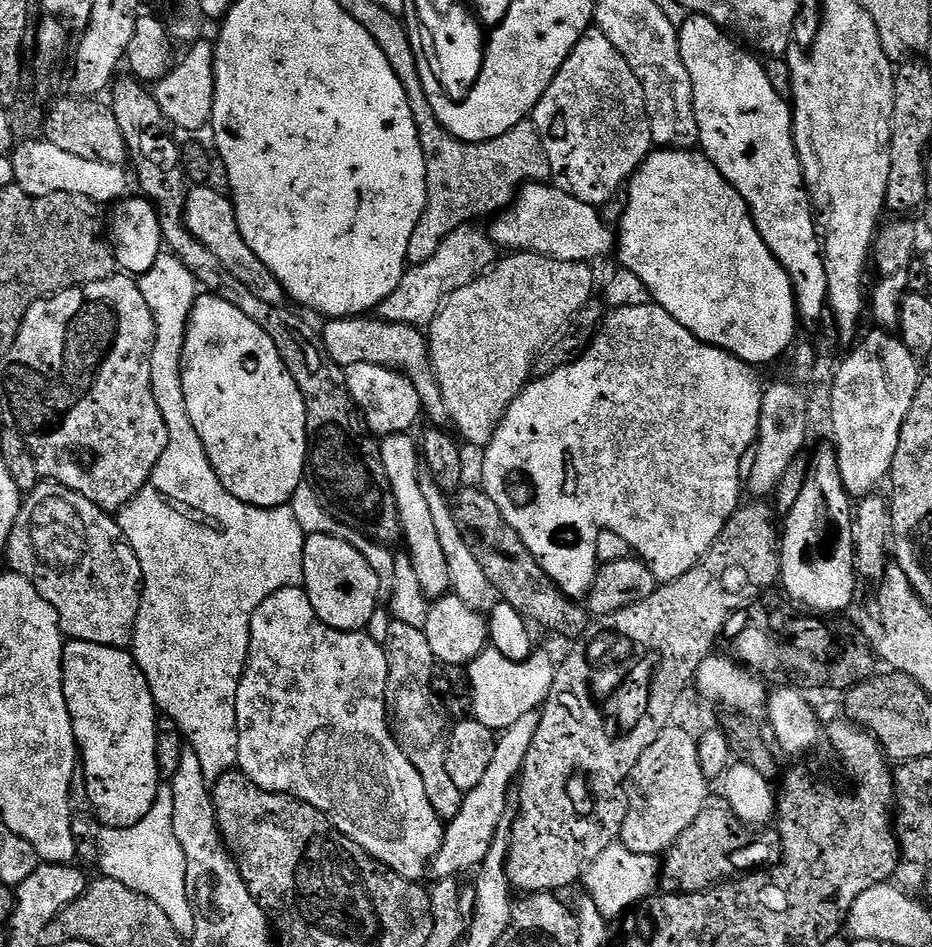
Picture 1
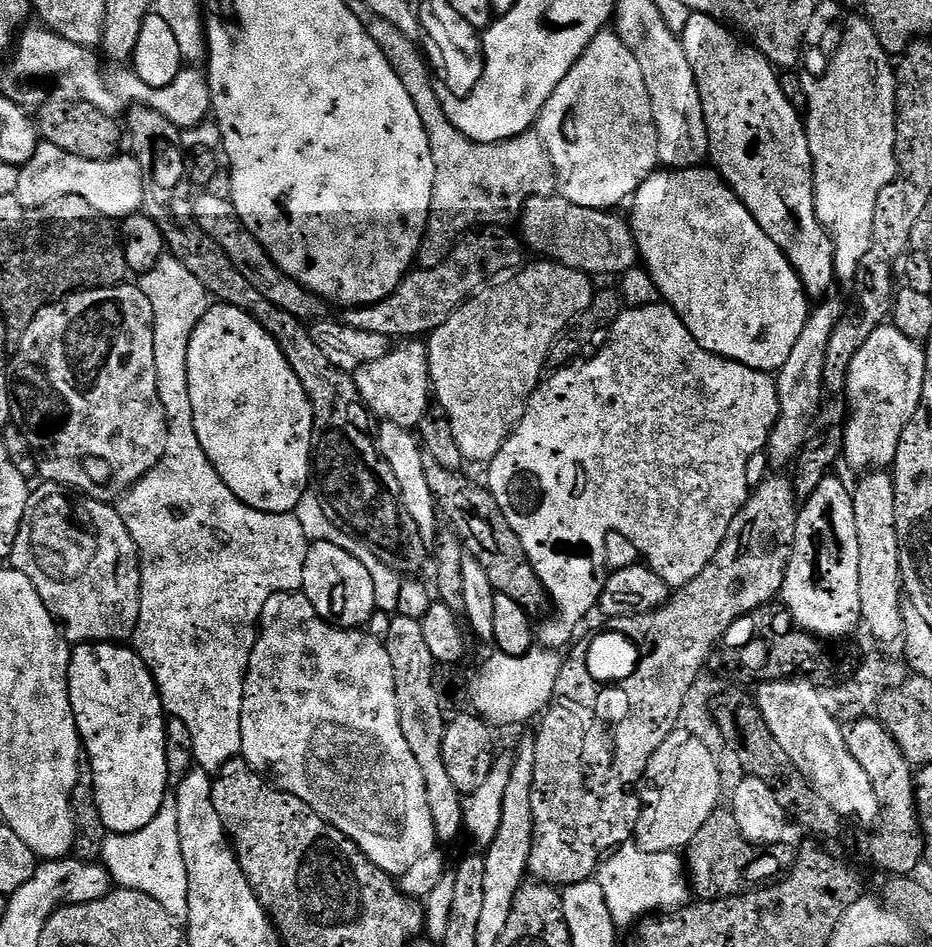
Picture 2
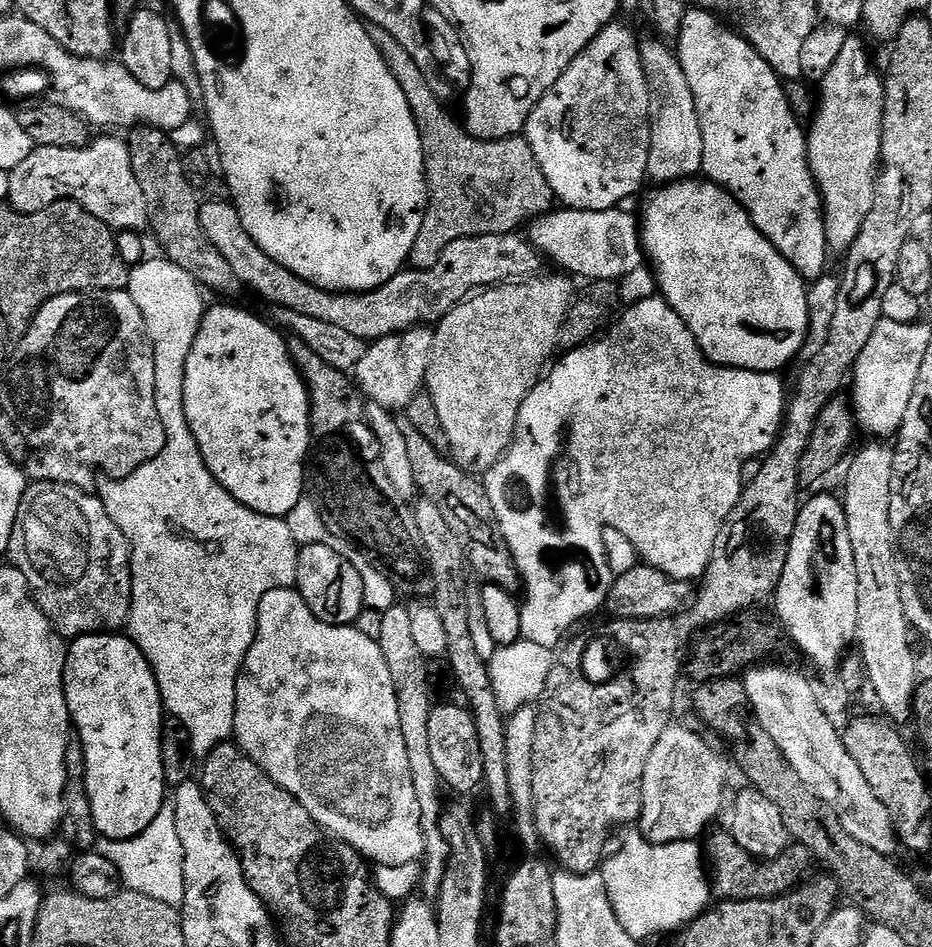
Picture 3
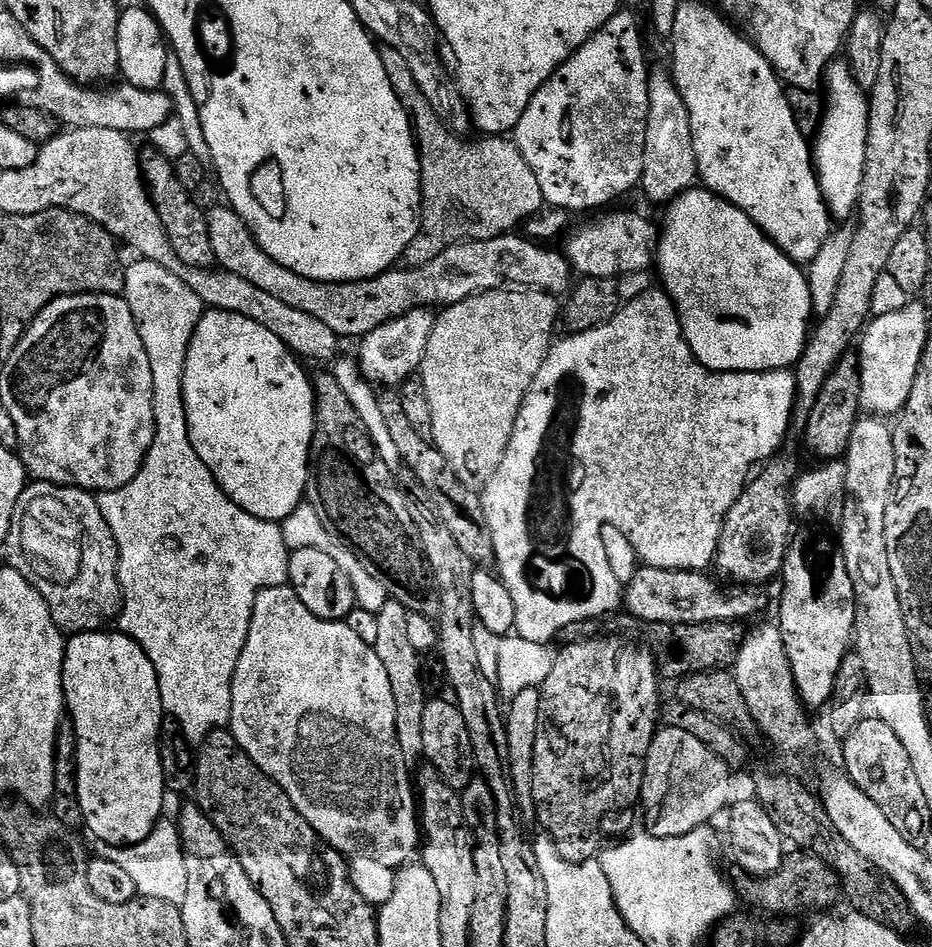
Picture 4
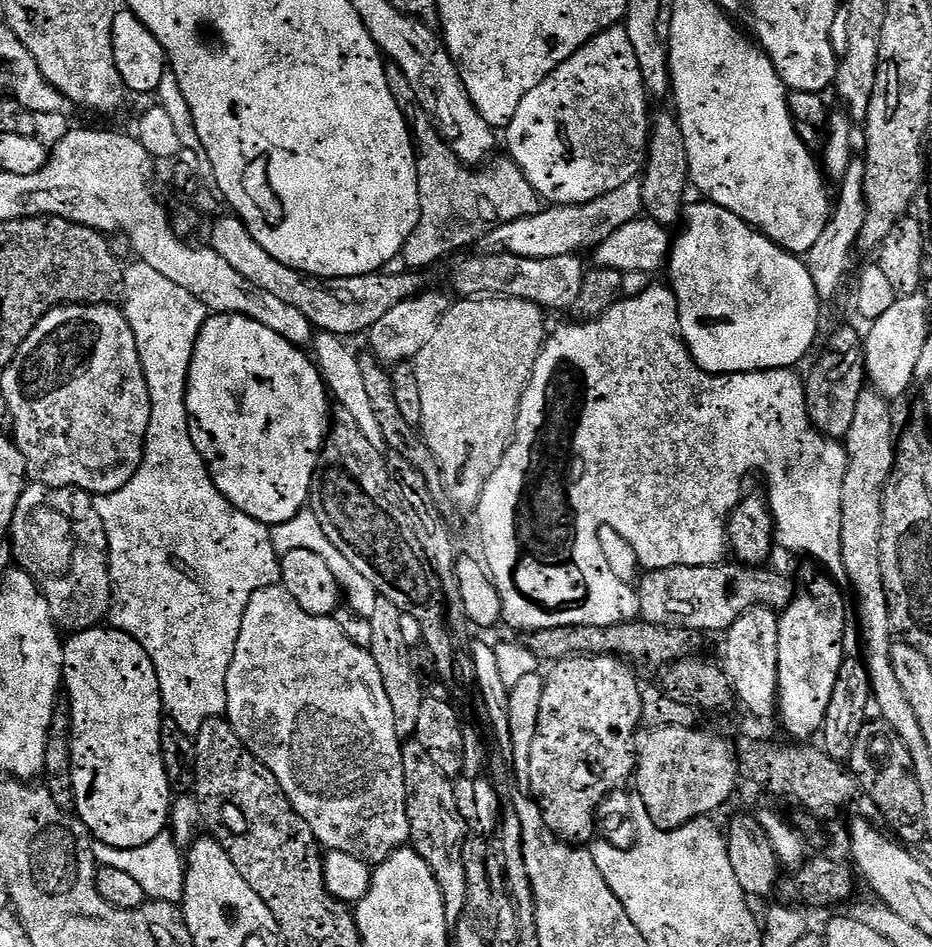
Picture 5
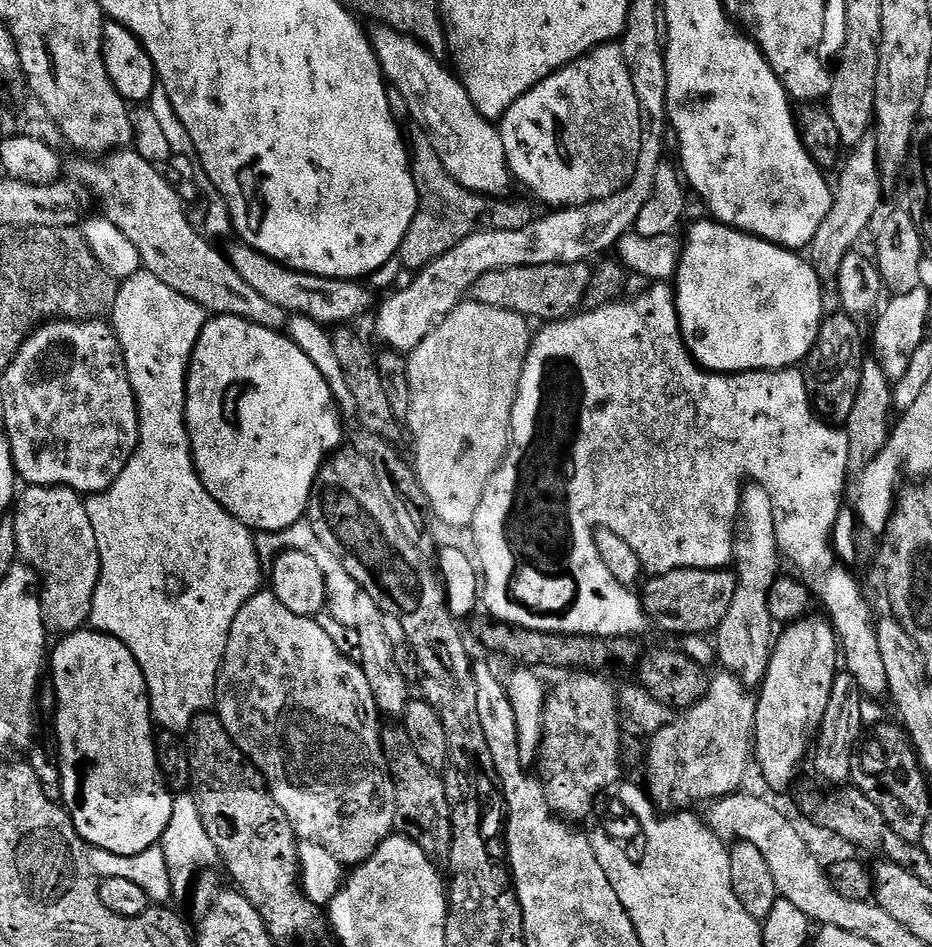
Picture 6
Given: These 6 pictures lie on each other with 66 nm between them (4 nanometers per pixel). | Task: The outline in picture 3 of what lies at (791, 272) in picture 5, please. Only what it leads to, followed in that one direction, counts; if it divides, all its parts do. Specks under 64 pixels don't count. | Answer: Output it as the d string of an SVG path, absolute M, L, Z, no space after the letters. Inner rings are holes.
M693 178L691 180L675 180L673 184L666 184L655 189L656 193L648 200L642 216L642 243L650 261L650 267L656 274L659 295L667 300L669 306L686 322L690 334L696 339L696 344L704 353L706 359L714 364L721 364L724 368L741 368L751 372L779 373L797 355L808 340L808 289L806 281L794 270L794 266L782 253L773 246L763 234L754 226L748 217L748 211L743 208L726 189L720 188L707 178Z

